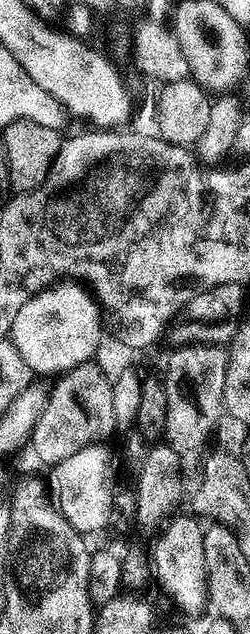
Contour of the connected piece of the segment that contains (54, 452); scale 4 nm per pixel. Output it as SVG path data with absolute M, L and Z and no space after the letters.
M97 362L80 364L56 377L57 385L48 389L43 414L35 422L31 449L46 466L57 464L88 444L96 443L115 425L111 394L113 385Z

